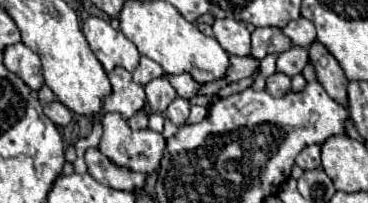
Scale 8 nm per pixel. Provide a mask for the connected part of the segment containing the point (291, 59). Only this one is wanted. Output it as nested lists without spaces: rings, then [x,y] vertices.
[[[292,46],[290,50],[286,50],[278,56],[276,72],[282,72],[282,74],[292,78],[292,76],[302,72],[302,68],[306,66],[306,60],[308,60],[308,52],[300,46]]]

